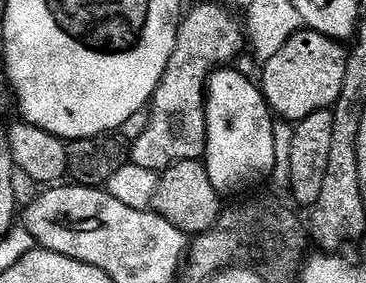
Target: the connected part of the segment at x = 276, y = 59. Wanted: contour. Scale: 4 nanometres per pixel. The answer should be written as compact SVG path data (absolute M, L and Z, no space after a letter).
M304 27L293 34L272 59L262 65L264 74L258 77L260 91L268 101L269 109L277 118L288 123L295 123L306 119L306 115L310 115L314 111L331 109L336 104L338 95L342 95L342 79L346 79L347 62L348 49L341 42Z

